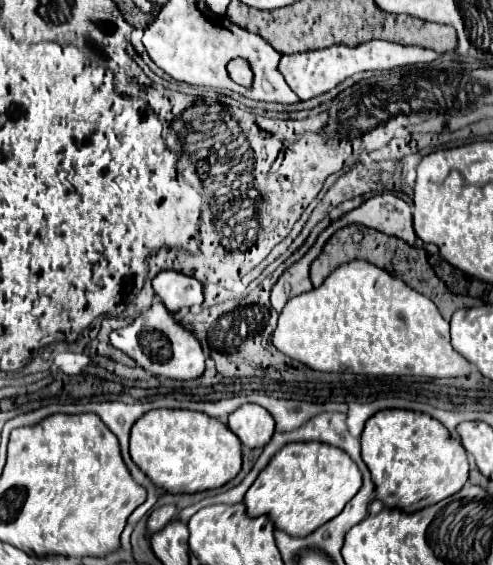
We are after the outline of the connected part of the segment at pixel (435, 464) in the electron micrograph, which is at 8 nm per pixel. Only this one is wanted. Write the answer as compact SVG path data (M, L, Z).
M385 409L375 413L361 433L361 449L363 449L363 461L371 471L371 479L375 483L377 499L389 507L399 509L405 513L415 513L419 509L425 509L429 505L435 505L451 495L455 495L469 477L469 461L467 451L461 447L461 443L455 439L451 441L451 433L437 423L437 419L417 413L417 411L405 411L405 409Z

